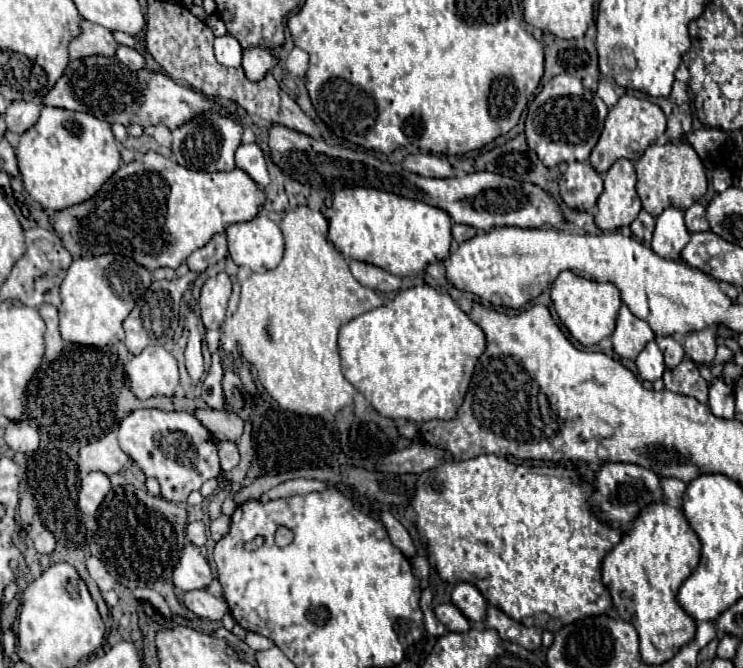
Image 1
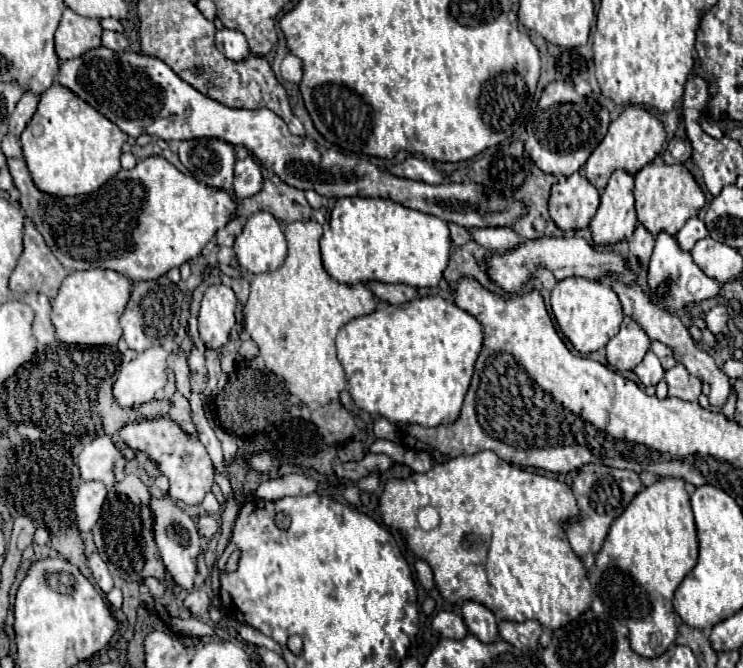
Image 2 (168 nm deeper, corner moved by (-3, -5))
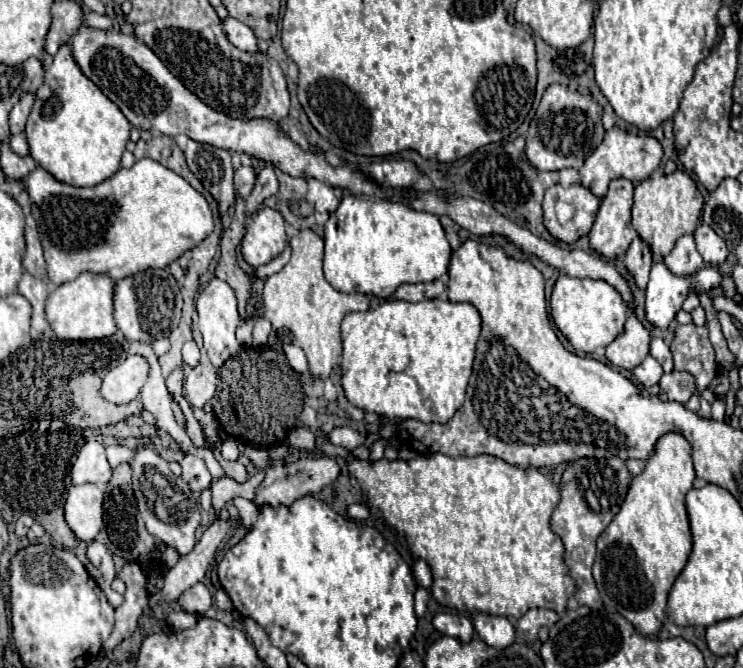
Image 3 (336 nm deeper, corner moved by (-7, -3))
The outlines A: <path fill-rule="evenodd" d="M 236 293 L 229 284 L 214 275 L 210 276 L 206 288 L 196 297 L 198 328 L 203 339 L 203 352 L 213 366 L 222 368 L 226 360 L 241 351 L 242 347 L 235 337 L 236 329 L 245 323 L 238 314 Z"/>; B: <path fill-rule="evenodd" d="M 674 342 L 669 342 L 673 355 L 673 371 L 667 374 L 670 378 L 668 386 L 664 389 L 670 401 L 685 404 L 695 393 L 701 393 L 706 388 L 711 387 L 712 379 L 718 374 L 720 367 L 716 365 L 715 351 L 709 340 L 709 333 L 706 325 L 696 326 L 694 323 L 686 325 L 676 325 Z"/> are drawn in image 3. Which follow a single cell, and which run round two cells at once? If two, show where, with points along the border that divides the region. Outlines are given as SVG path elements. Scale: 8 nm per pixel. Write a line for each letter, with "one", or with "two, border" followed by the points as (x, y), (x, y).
A: one
B: two, border (673, 370), (687, 371), (694, 378), (697, 392)

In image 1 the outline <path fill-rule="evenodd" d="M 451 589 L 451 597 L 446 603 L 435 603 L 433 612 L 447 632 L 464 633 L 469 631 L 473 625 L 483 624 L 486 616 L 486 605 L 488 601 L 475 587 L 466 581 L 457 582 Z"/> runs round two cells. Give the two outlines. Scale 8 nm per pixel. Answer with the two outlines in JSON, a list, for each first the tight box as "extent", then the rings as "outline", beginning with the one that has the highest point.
[{"extent":[448,581,488,625],"outline":[[[466,581],[457,582],[451,589],[453,593],[448,601],[453,602],[473,625],[483,624],[488,601],[483,598],[479,589]]]},{"extent":[433,601,473,633],"outline":[[[445,601],[446,603],[441,603],[441,605],[439,602],[435,603],[433,612],[436,619],[445,625],[447,632],[464,633],[469,631],[473,626],[472,622],[469,622],[469,619],[461,613],[453,602]]]}]

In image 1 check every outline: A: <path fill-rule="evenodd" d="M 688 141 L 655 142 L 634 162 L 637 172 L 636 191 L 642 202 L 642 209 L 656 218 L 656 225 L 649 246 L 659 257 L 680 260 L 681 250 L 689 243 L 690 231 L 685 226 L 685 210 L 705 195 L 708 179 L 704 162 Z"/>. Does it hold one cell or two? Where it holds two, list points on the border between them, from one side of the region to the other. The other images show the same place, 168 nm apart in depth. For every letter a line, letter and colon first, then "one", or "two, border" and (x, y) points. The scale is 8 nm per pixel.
A: two, border (685, 209), (679, 206), (668, 206), (655, 217)

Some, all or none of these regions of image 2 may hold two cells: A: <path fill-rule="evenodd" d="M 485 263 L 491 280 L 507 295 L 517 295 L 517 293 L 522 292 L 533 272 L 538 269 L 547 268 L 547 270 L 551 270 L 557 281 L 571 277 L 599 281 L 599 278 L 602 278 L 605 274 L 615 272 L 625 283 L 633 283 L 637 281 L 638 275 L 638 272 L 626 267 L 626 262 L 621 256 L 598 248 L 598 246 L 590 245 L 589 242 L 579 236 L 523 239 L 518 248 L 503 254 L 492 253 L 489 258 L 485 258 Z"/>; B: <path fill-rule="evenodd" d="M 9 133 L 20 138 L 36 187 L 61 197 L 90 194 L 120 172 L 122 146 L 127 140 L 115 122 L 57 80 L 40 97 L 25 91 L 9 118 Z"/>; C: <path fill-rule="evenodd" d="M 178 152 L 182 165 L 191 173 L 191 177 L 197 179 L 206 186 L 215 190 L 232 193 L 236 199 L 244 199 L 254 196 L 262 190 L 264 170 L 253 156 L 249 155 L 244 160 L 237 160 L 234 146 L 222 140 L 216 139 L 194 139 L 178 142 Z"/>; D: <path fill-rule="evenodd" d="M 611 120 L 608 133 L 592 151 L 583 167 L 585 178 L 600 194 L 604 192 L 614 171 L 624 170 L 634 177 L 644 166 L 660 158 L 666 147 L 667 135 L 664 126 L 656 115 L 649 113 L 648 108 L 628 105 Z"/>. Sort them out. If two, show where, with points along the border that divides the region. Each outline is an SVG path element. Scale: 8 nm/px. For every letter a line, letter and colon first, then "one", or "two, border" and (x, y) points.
A: one
B: two, border (39, 97), (33, 114), (19, 136)
C: two, border (237, 160), (234, 163), (233, 169), (232, 192)
D: one

